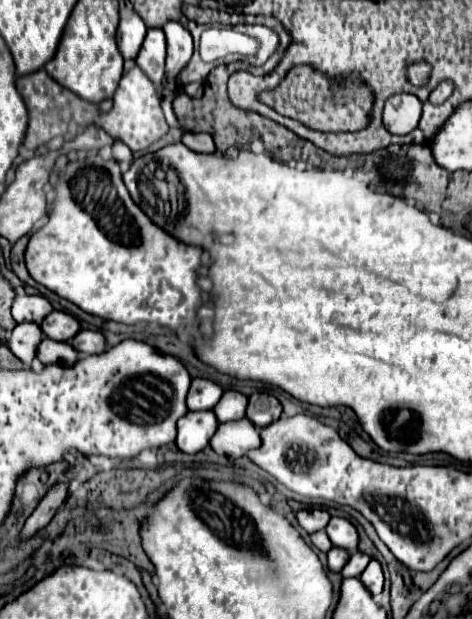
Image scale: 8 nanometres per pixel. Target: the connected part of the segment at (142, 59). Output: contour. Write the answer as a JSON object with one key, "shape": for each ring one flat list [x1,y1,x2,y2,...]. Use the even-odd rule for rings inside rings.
{"shape":[[149,29,147,37,143,41,143,47,135,59,139,69,147,73,147,77,161,85,161,79,165,75,165,33,163,29]]}

